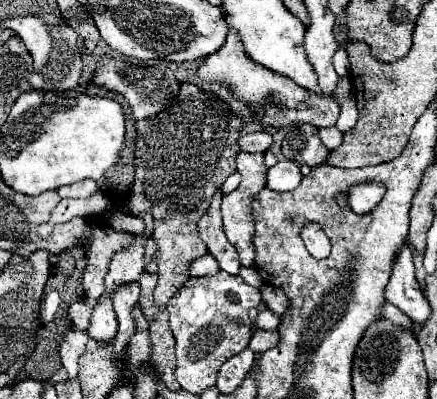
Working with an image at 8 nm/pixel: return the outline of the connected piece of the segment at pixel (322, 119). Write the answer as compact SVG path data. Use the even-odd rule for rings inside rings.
M229 33L229 39L219 49L219 53L213 53L211 57L207 57L205 63L199 67L197 75L207 81L227 81L233 95L237 99L245 99L247 103L251 103L257 111L255 117L261 119L261 123L271 127L285 127L291 123L331 127L339 119L339 105L337 101L333 101L333 97L325 97L321 93L309 93L307 89L301 89L299 85L295 85L295 81L291 81L289 77L277 75L253 63L247 57L237 33Z

